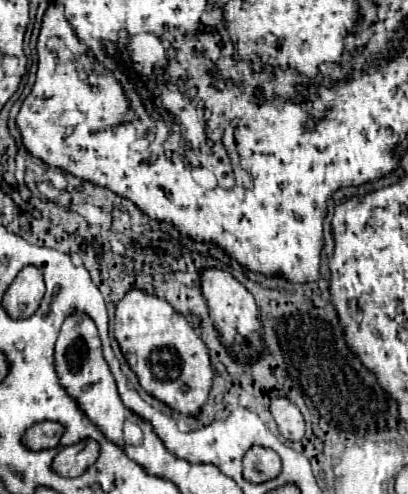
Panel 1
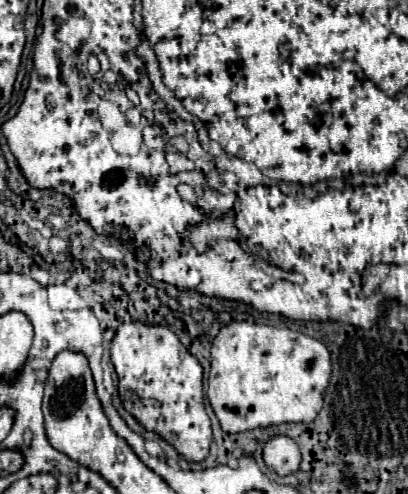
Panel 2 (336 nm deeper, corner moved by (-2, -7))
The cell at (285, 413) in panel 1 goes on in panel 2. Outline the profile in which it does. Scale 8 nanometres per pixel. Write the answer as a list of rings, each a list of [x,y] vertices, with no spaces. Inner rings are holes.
[[[274,436],[264,446],[264,462],[278,474],[290,474],[300,466],[300,448],[288,436]]]

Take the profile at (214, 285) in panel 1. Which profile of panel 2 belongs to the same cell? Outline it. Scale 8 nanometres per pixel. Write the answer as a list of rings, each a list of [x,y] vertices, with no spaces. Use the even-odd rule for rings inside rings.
[[[230,322],[226,324],[224,328],[220,328],[218,336],[214,338],[212,342],[212,350],[210,350],[210,362],[212,362],[212,370],[210,370],[210,378],[208,378],[208,400],[212,404],[212,410],[216,412],[218,420],[220,420],[220,426],[224,432],[244,432],[244,430],[252,430],[252,428],[258,428],[258,426],[274,426],[274,424],[282,424],[282,422],[312,422],[318,414],[318,410],[322,408],[322,394],[328,386],[328,380],[330,380],[330,372],[332,372],[332,366],[330,366],[330,354],[326,350],[326,346],[302,332],[294,332],[294,330],[288,330],[288,328],[272,328],[272,326],[258,326],[254,322]]]

